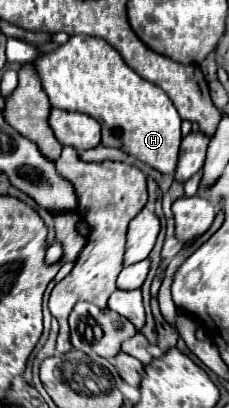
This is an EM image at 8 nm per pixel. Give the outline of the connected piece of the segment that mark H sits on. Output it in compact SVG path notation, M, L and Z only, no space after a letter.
M72 36L54 52L38 58L36 70L54 108L82 112L100 122L104 146L120 148L162 174L174 174L182 120L172 100L162 88L138 76L106 40Z

